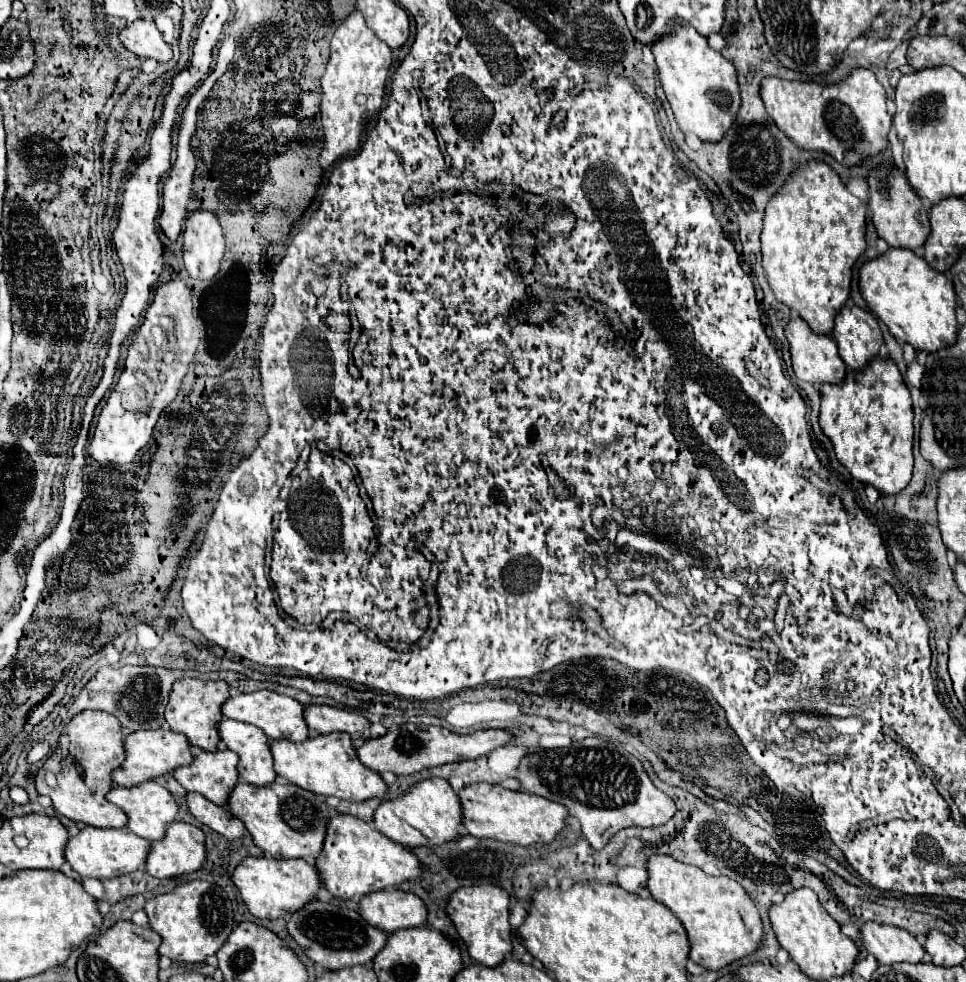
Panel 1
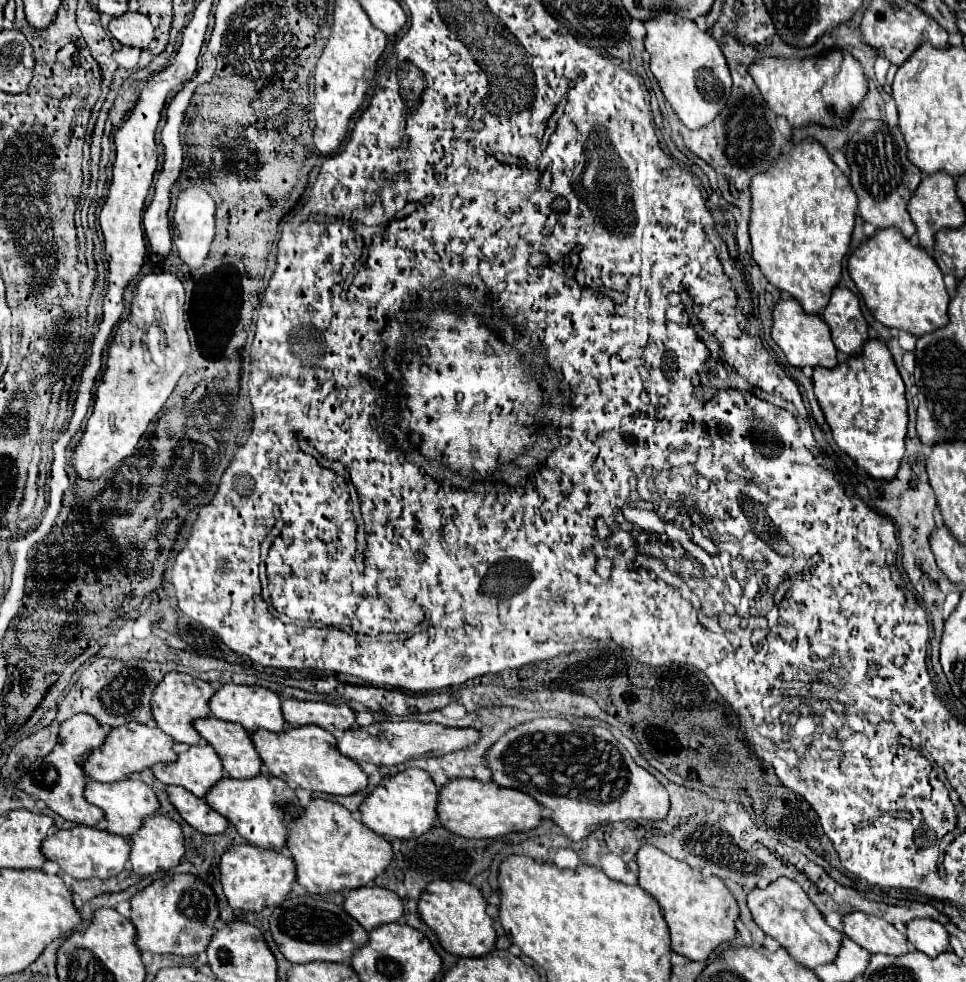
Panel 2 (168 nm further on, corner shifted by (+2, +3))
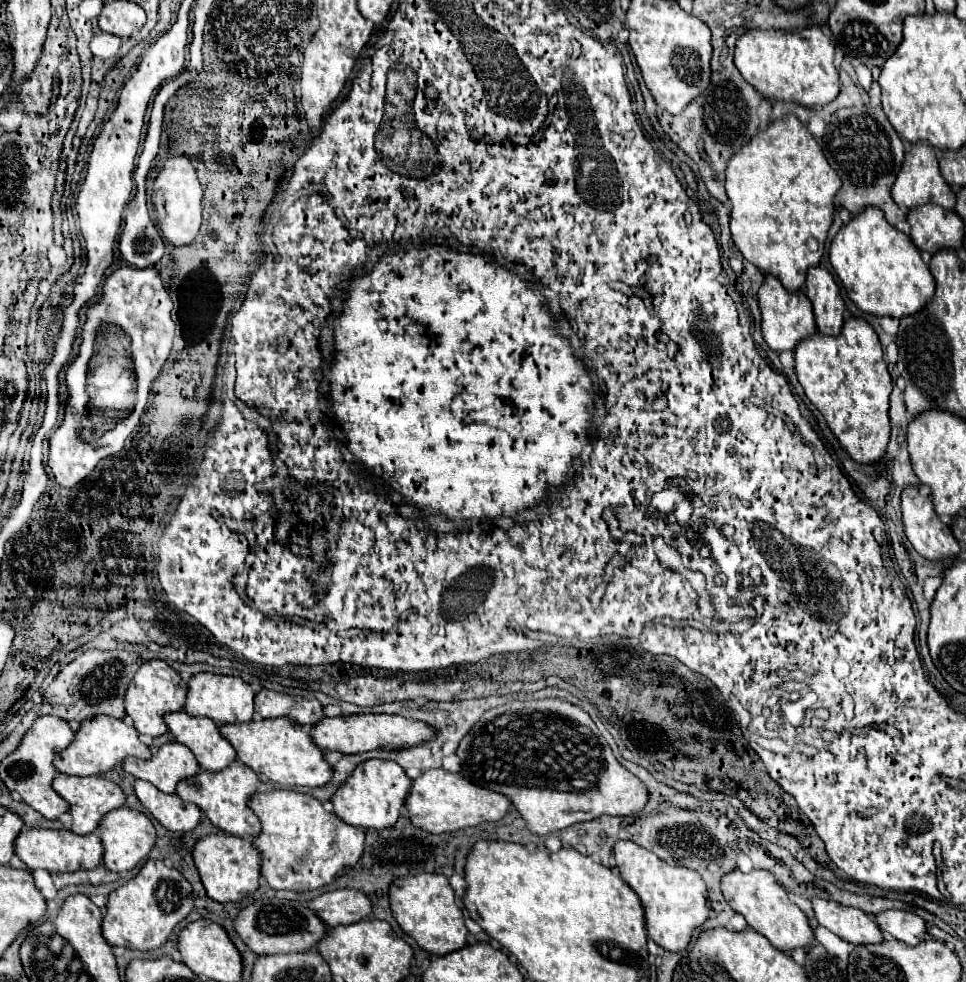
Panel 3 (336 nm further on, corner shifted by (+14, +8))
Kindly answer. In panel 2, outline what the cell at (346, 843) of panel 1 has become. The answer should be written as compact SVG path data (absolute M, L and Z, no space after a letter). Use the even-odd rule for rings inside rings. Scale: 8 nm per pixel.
M321 798L313 800L305 814L289 826L287 848L297 864L297 882L309 894L345 892L371 884L393 860L389 840L355 820L345 806Z

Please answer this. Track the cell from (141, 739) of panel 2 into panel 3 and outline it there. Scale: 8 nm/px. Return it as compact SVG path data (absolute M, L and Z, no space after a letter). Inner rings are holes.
M101 715L101 717L93 717L93 719L81 723L81 729L75 731L75 739L71 741L71 745L65 751L57 753L57 757L53 759L53 765L59 773L89 777L89 775L101 775L101 773L113 769L125 757L149 759L151 751L145 743L139 741L139 733L133 727L125 725L121 719Z

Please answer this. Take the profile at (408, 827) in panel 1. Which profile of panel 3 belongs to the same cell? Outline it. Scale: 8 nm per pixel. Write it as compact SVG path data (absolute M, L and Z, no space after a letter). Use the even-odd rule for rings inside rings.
M369 759L359 763L353 773L347 777L347 781L333 793L331 803L335 815L355 827L361 829L387 829L399 819L399 811L405 805L407 793L411 787L411 779L405 775L405 771L395 763L387 759Z

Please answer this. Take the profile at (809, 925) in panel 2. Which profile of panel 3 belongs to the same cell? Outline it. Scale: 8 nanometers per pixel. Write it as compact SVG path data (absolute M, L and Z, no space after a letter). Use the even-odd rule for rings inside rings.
M735 869L725 877L721 877L721 893L725 901L731 905L731 909L743 915L749 927L765 935L773 947L789 953L795 947L805 947L813 941L813 931L809 927L805 913L789 901L785 889L777 883L777 879L769 871L753 869L749 873L741 873Z

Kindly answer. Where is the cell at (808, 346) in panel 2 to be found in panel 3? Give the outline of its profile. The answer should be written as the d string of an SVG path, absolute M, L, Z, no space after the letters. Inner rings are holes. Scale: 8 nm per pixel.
M765 275L765 281L757 293L759 299L759 309L763 317L763 337L767 345L773 351L791 351L801 339L811 337L817 327L815 327L815 317L811 311L811 301L803 291L787 291L781 281L773 275Z

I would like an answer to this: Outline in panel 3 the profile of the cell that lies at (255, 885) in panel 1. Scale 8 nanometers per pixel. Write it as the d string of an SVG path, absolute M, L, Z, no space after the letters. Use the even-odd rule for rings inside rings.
M225 833L205 835L205 837L197 839L197 843L193 847L193 861L199 871L205 893L217 903L241 901L243 897L251 895L259 887L261 857L259 857L257 849L241 837L225 835Z

